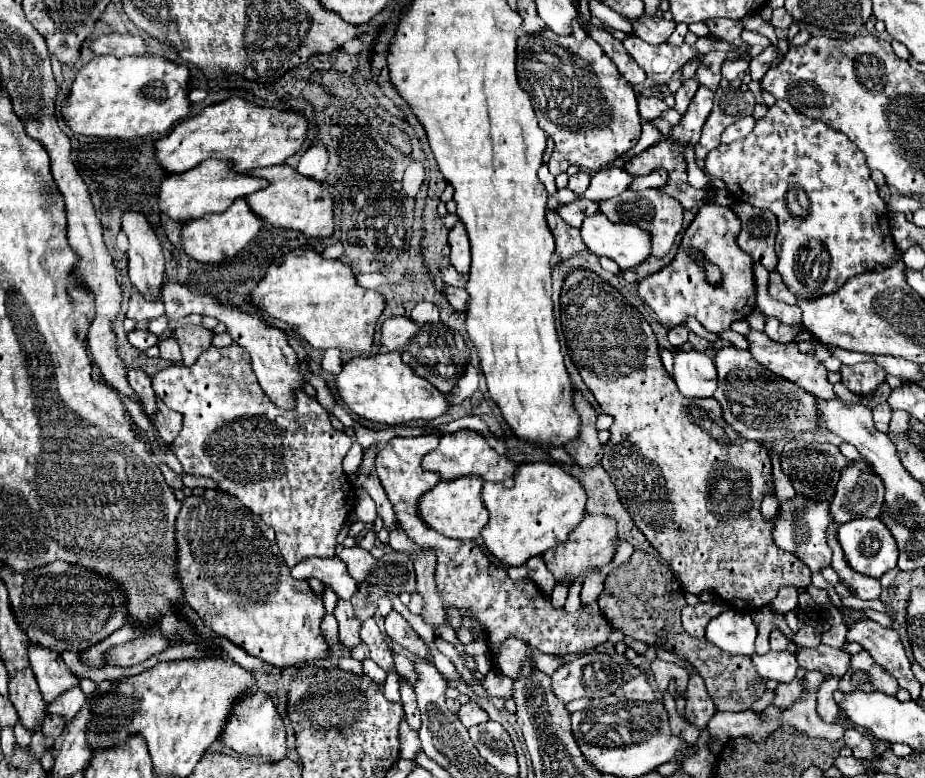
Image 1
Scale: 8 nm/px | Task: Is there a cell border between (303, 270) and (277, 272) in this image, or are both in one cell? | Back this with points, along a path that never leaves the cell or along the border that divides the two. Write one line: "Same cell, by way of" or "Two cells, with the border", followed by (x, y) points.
Same cell, by way of (296, 284)

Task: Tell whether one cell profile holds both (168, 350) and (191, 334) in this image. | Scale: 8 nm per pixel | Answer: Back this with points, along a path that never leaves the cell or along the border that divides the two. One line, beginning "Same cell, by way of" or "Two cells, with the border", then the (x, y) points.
Two cells, with the border (172, 336), (174, 336), (177, 339), (178, 345), (180, 346), (183, 357), (183, 364)

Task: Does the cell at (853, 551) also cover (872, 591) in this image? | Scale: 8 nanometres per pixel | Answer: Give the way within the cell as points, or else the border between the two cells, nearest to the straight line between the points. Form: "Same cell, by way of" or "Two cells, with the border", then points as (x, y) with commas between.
Two cells, with the border (839, 526), (836, 535), (847, 566), (850, 566), (851, 570), (856, 571), (856, 573), (867, 575), (867, 578), (880, 580)

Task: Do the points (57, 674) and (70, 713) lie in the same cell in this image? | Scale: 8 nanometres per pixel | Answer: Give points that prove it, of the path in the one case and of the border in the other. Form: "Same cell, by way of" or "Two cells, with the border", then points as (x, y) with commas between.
Two cells, with the border (47, 704), (55, 702), (55, 700), (57, 698), (61, 698), (61, 696), (65, 694), (66, 691), (69, 691), (70, 689), (79, 686)

